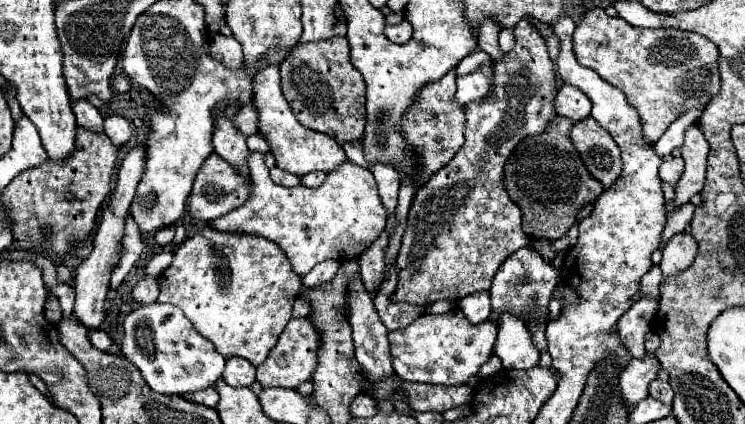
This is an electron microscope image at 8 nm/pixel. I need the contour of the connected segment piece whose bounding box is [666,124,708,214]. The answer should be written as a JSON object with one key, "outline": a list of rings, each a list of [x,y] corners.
{"outline":[[[692,124],[686,130],[681,156],[685,162],[684,174],[680,176],[678,184],[674,186],[674,200],[666,202],[666,214],[688,204],[690,198],[702,190],[704,180],[706,180],[708,142],[696,124]]]}

